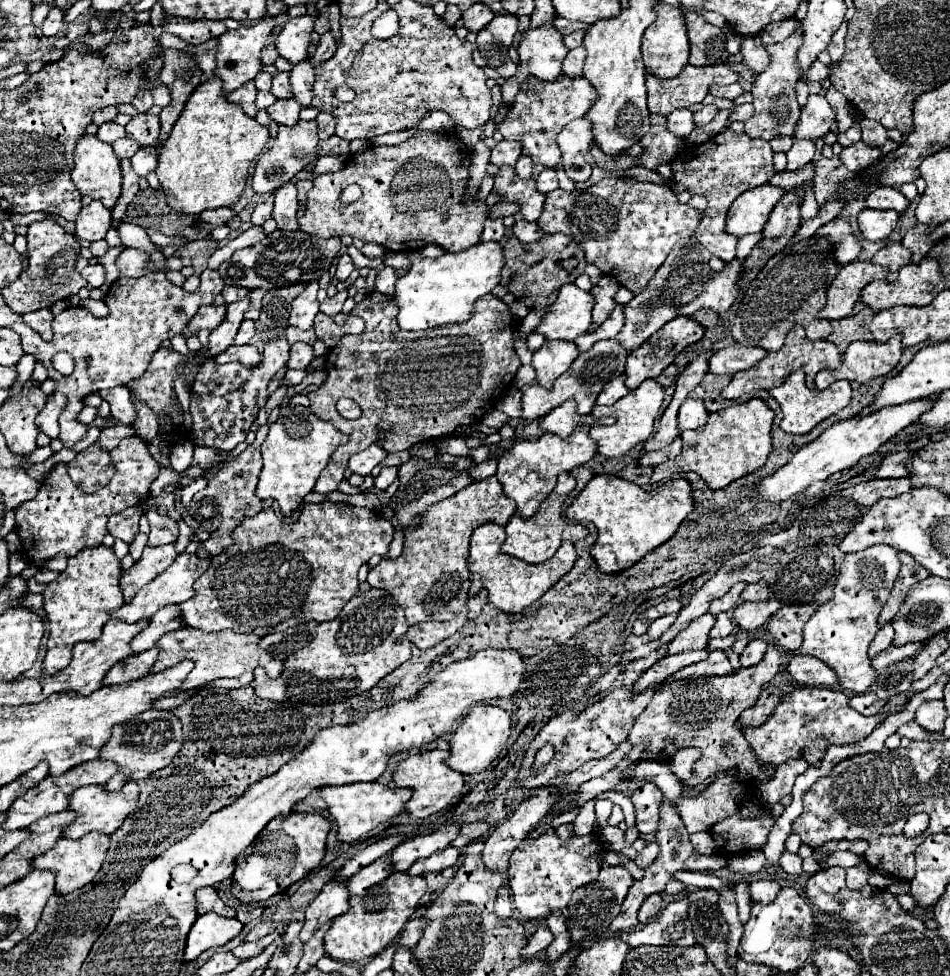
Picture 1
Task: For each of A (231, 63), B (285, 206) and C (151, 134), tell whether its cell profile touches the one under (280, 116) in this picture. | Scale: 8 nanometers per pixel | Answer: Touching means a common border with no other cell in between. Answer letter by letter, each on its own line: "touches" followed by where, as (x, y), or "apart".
A: apart
B: apart
C: apart

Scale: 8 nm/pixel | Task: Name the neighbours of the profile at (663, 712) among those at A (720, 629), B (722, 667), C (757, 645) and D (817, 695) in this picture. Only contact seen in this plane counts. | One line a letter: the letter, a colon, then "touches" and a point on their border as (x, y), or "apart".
A: apart
B: touches (699, 677)
C: touches (761, 659)
D: touches (754, 752)

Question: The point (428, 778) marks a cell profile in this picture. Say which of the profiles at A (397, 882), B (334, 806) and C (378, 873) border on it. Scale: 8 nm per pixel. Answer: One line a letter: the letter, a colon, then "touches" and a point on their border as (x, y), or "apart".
A: apart
B: touches (410, 796)
C: apart

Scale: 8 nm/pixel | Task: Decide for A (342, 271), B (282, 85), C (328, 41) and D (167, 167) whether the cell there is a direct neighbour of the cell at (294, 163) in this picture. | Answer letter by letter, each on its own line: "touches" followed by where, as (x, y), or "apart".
A: apart
B: apart
C: apart
D: touches (253, 165)

